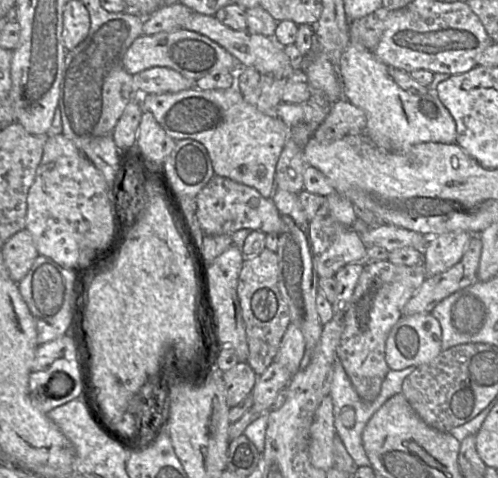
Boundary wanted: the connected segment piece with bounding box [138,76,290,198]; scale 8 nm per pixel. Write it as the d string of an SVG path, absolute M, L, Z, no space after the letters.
M237 76L234 77L233 85L225 90L202 90L195 86L178 93L145 94L138 99L143 111L151 112L172 139L192 139L201 143L208 151L216 175L252 187L265 198L272 198L276 188L276 165L290 129L280 117L268 116L246 102L238 87Z

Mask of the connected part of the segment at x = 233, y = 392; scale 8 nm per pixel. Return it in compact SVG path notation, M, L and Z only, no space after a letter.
M238 362L233 368L222 373L226 386L226 401L230 408L251 393L257 377L247 362Z

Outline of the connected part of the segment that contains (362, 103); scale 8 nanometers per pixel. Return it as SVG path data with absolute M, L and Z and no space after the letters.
M350 39L340 60L341 93L354 106L363 110L367 117L366 134L379 148L394 152L407 152L419 143L435 142L453 144L456 142L456 124L448 109L440 101L436 91L424 95L410 94L401 89L389 74L389 66L376 58L372 51Z

